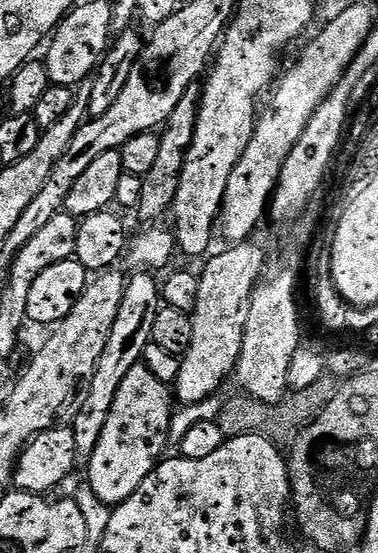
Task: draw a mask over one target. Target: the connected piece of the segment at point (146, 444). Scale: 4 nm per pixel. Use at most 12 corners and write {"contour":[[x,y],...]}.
{"contour":[[125,373],[85,479],[130,499],[168,450],[168,384]]}

